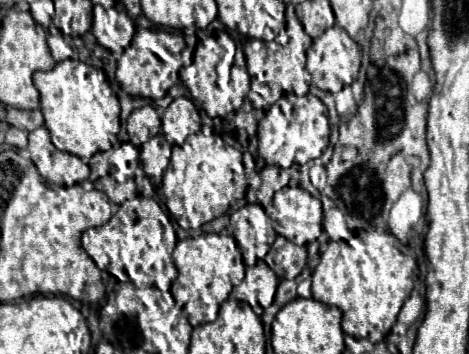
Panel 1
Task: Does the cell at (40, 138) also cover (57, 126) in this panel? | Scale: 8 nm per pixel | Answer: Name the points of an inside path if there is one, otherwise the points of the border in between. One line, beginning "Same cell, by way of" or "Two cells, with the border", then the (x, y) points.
Two cells, with the border (44, 125), (48, 132), (50, 132), (52, 144), (58, 150), (74, 154), (74, 156), (78, 156), (78, 158), (89, 163)

